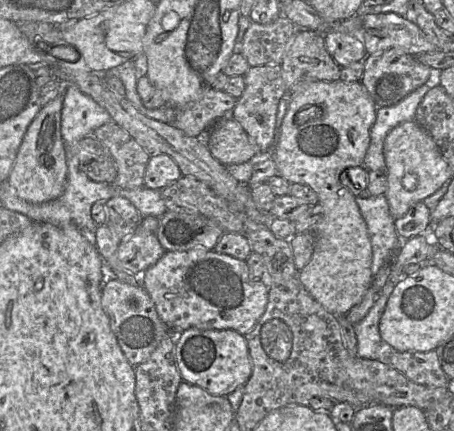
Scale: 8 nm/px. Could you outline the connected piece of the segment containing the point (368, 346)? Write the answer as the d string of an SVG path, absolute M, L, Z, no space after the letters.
M387 279L382 291L376 297L367 315L353 325L357 338L357 356L363 359L378 360L378 349L381 346L379 323L387 301L396 284Z

